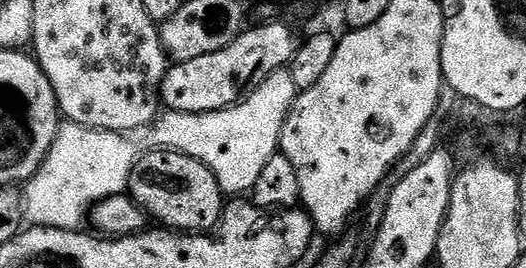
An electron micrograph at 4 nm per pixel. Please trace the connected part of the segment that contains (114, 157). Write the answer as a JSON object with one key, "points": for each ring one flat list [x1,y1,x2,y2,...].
{"points":[[64,122,59,128,57,137,53,141,53,145,49,149,49,153,45,157,41,169,32,179,28,179,25,186,22,188,21,198,23,200,23,213,26,222,32,227,52,227,53,229,61,229,62,231,77,231,84,226,82,223,85,223,91,208,94,207,95,204,100,203,102,199,124,194,124,192,128,190,131,182,131,170,135,168,135,161,137,158,134,145,127,139,130,138,128,138,126,134,117,131,98,131,95,127,82,127,76,123]]}

